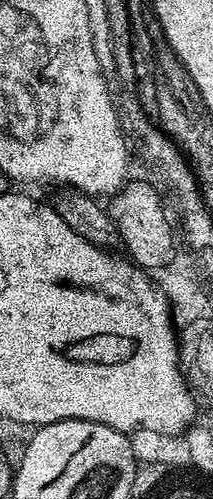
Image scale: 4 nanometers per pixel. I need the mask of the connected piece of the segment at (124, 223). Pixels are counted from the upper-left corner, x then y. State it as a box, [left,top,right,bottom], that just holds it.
[107,179,176,270]

